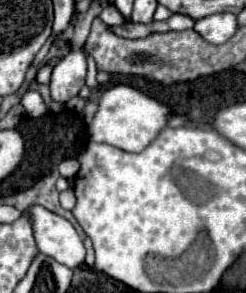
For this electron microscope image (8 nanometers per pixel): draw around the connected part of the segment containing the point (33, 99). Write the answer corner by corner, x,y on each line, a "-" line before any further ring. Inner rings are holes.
26,91
22,95
22,105
24,105
28,117
32,117
32,119
38,119
40,115
46,115
50,111
46,101
42,99
42,95
38,91

